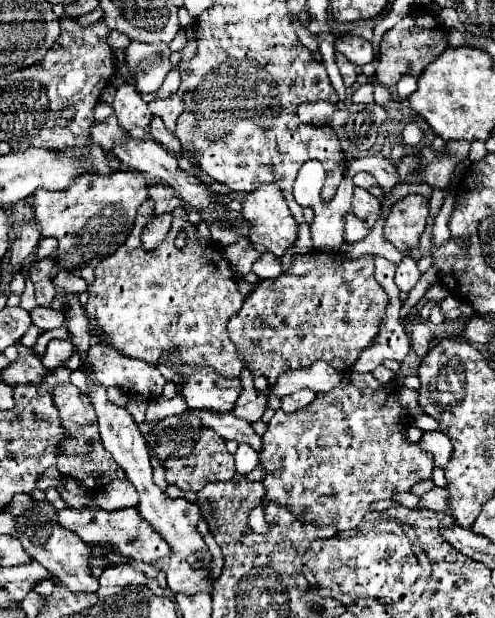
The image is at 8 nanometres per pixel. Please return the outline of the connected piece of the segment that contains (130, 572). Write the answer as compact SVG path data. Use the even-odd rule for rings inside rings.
M112 564L104 568L98 582L100 586L142 586L146 584L146 576L130 564Z

